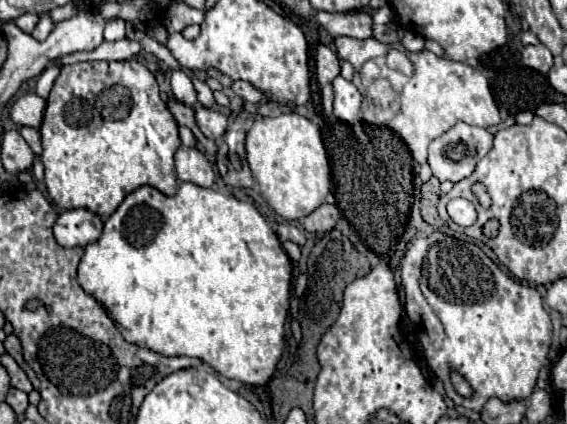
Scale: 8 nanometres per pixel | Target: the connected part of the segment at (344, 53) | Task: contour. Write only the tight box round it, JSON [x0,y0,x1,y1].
[335,36,391,90]

